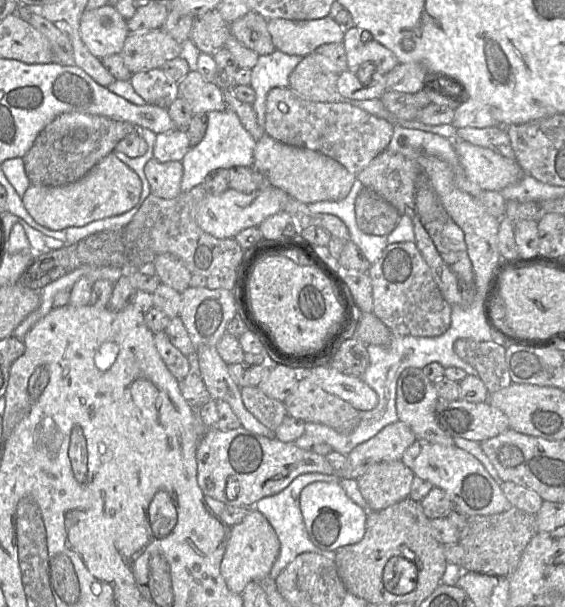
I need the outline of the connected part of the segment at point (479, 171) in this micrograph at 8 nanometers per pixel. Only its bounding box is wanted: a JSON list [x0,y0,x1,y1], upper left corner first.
[453,139,525,191]

